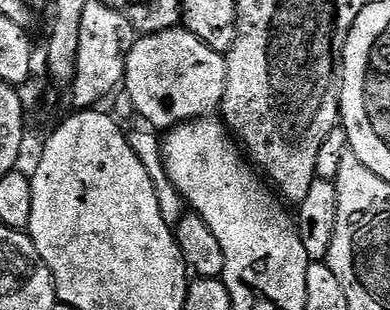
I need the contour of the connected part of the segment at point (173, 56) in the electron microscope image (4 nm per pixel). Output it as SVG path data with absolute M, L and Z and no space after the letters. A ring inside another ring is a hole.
M182 28L136 37L135 47L127 57L127 71L123 74L125 93L132 98L136 115L159 132L218 111L226 79L226 57Z

